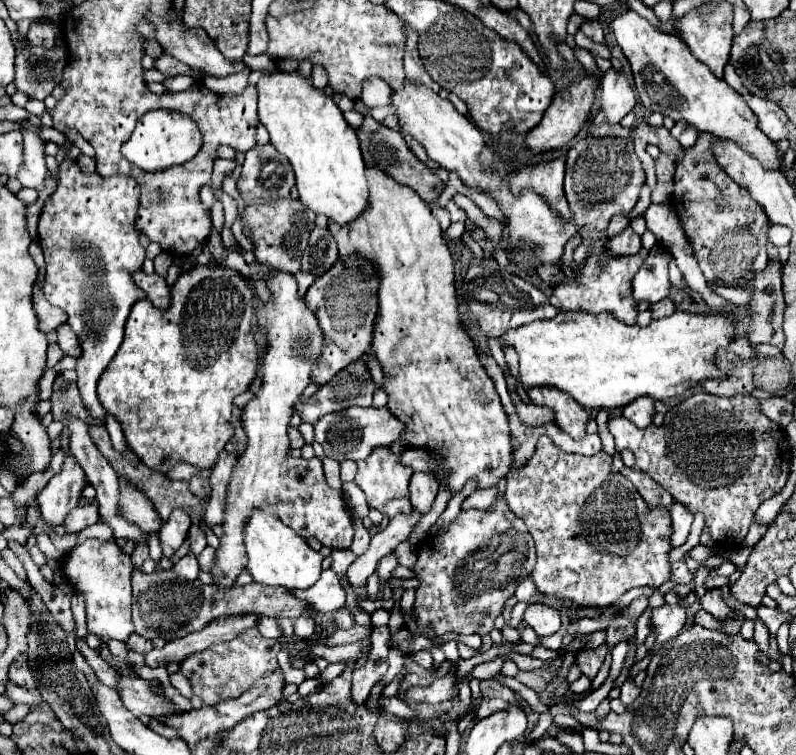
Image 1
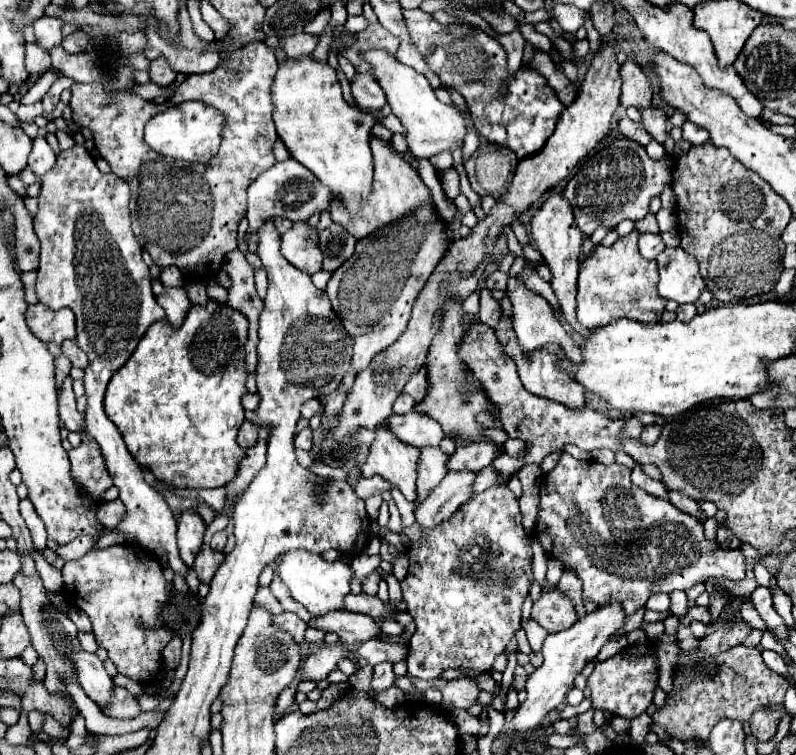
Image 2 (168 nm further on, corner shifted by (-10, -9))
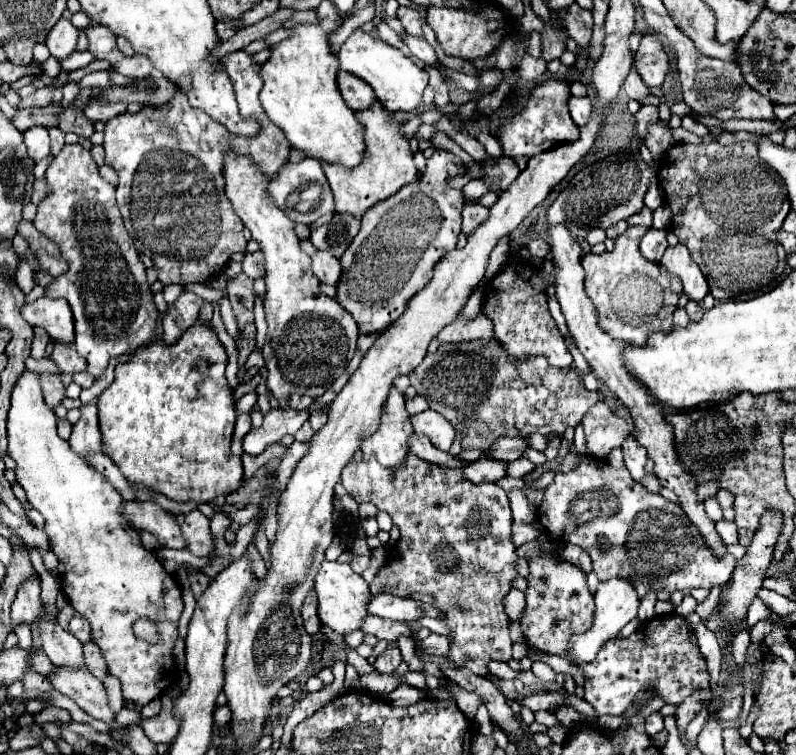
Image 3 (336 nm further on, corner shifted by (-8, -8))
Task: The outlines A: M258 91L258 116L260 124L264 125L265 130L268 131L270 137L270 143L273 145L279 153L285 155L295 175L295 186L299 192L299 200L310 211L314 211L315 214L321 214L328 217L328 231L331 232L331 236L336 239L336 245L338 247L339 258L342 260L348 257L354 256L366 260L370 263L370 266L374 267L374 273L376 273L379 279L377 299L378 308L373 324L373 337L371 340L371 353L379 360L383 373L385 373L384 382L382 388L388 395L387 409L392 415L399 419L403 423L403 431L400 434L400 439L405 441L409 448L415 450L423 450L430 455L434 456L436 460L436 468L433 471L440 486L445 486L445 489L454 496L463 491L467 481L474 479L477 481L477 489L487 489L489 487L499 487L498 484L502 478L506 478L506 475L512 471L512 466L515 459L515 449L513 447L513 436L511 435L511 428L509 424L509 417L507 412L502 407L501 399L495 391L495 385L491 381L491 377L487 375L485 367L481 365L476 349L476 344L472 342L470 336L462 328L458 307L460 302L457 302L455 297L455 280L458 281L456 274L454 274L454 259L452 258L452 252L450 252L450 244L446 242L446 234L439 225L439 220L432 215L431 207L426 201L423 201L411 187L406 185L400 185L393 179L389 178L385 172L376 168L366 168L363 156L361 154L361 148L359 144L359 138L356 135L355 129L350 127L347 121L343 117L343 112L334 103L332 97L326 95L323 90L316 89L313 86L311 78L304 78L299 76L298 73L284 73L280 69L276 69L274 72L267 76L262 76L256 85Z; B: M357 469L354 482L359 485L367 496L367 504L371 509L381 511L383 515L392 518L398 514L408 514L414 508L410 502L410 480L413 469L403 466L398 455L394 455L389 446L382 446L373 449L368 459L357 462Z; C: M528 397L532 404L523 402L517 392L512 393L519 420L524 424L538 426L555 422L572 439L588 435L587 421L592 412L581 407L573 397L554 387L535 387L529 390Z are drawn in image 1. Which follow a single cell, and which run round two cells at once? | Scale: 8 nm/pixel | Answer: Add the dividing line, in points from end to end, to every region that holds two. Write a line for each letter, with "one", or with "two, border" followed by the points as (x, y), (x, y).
A: two, border (366, 168), (367, 208), (359, 218), (342, 226), (329, 220)
B: one
C: two, border (532, 404), (546, 406), (552, 412), (554, 421)

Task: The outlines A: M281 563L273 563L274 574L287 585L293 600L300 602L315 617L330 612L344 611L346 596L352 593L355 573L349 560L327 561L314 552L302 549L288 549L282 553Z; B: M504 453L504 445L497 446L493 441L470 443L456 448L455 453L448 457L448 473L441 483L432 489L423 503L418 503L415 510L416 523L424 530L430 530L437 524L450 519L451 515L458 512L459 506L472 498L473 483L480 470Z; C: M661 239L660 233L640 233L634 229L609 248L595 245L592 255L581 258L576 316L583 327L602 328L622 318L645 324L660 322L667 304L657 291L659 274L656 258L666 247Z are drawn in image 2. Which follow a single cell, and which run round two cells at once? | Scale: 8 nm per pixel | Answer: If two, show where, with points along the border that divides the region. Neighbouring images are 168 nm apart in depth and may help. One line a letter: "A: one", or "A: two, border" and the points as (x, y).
A: one
B: two, border (448, 471), (474, 470), (478, 472)
C: two, border (640, 233), (637, 238), (638, 251), (647, 259), (655, 259)

